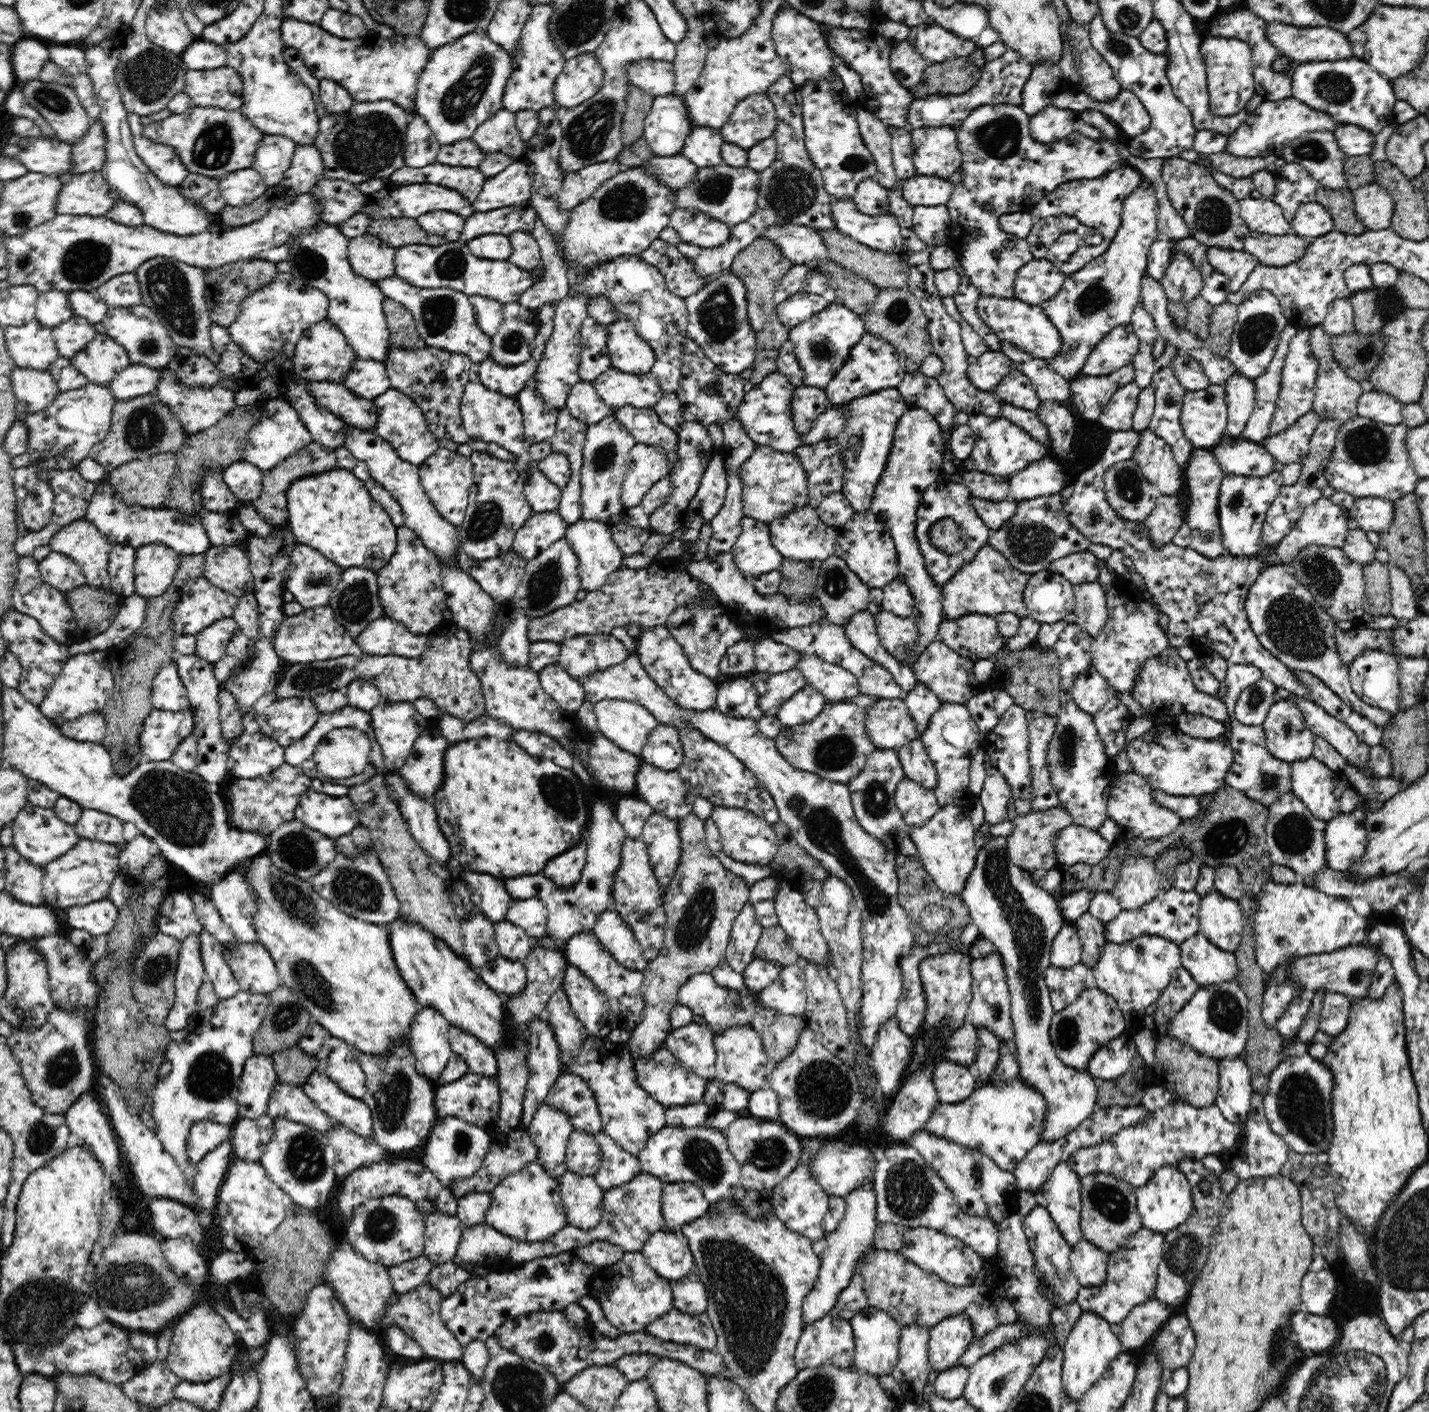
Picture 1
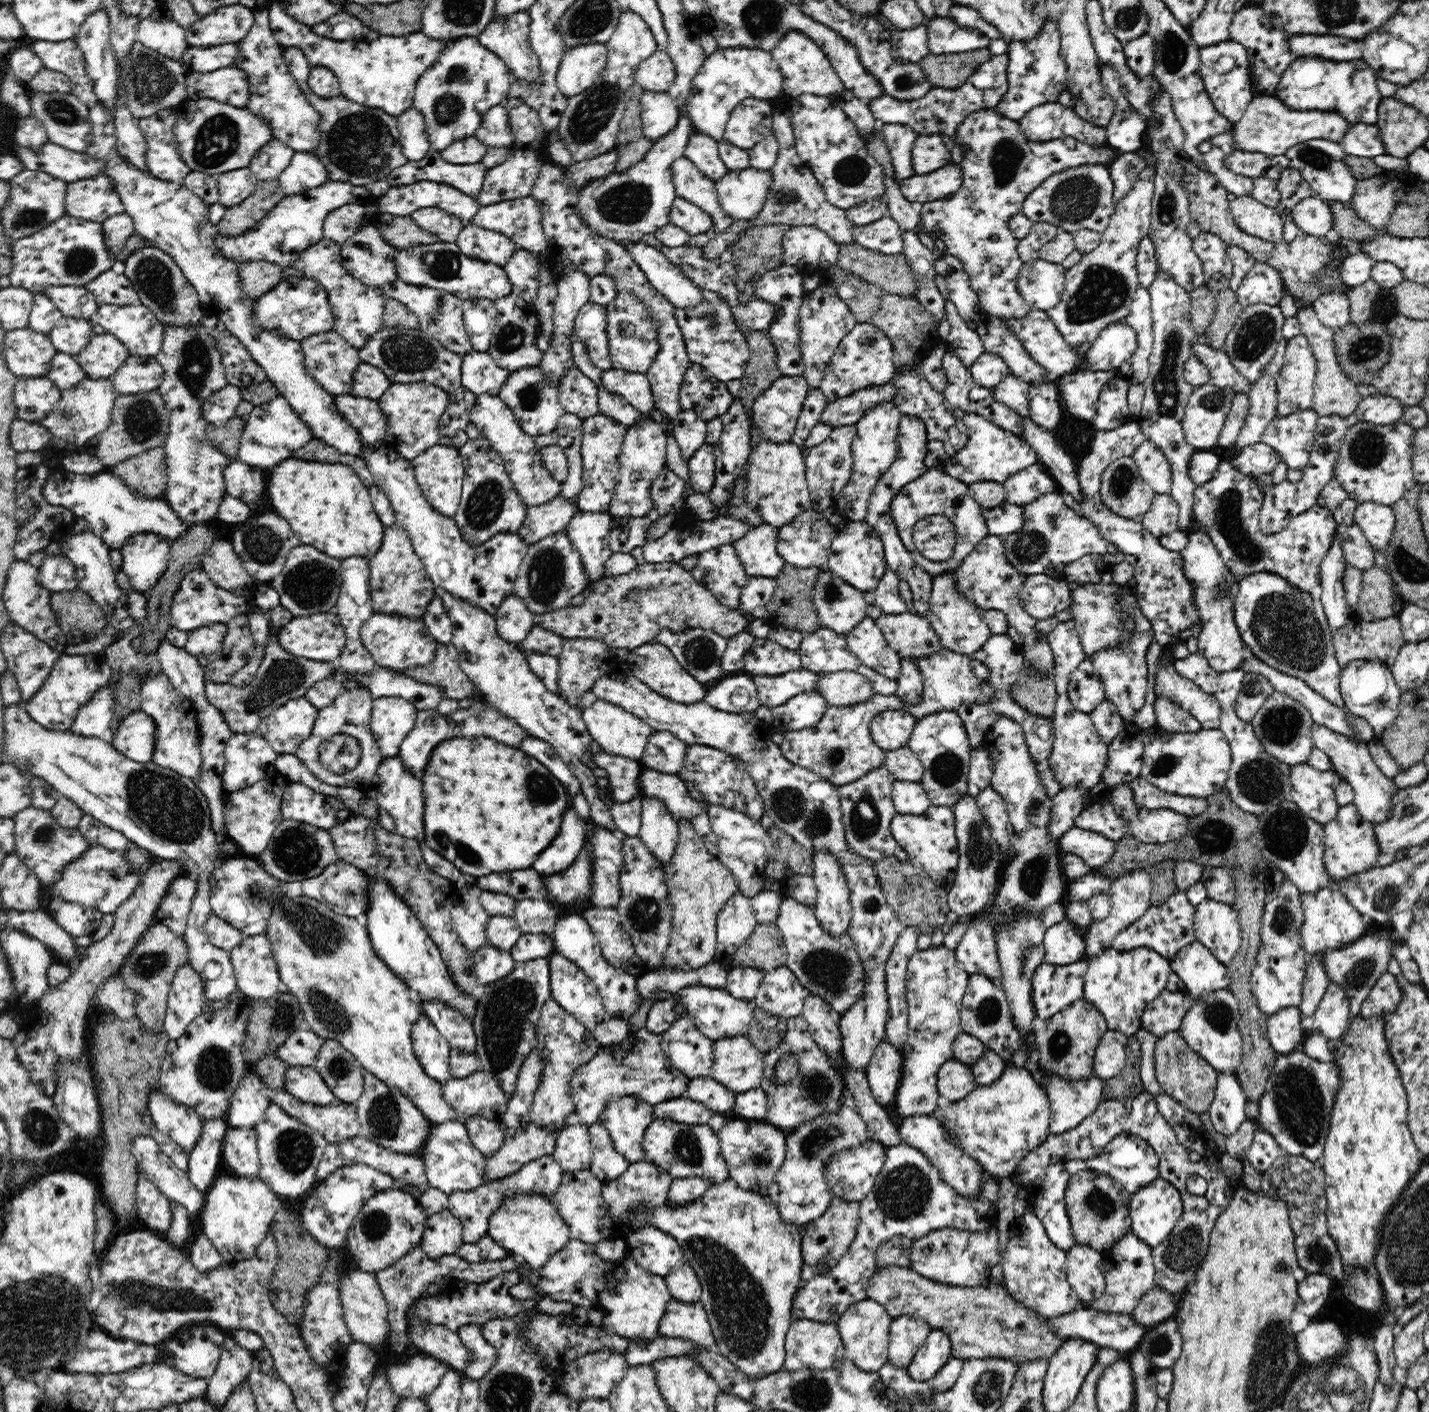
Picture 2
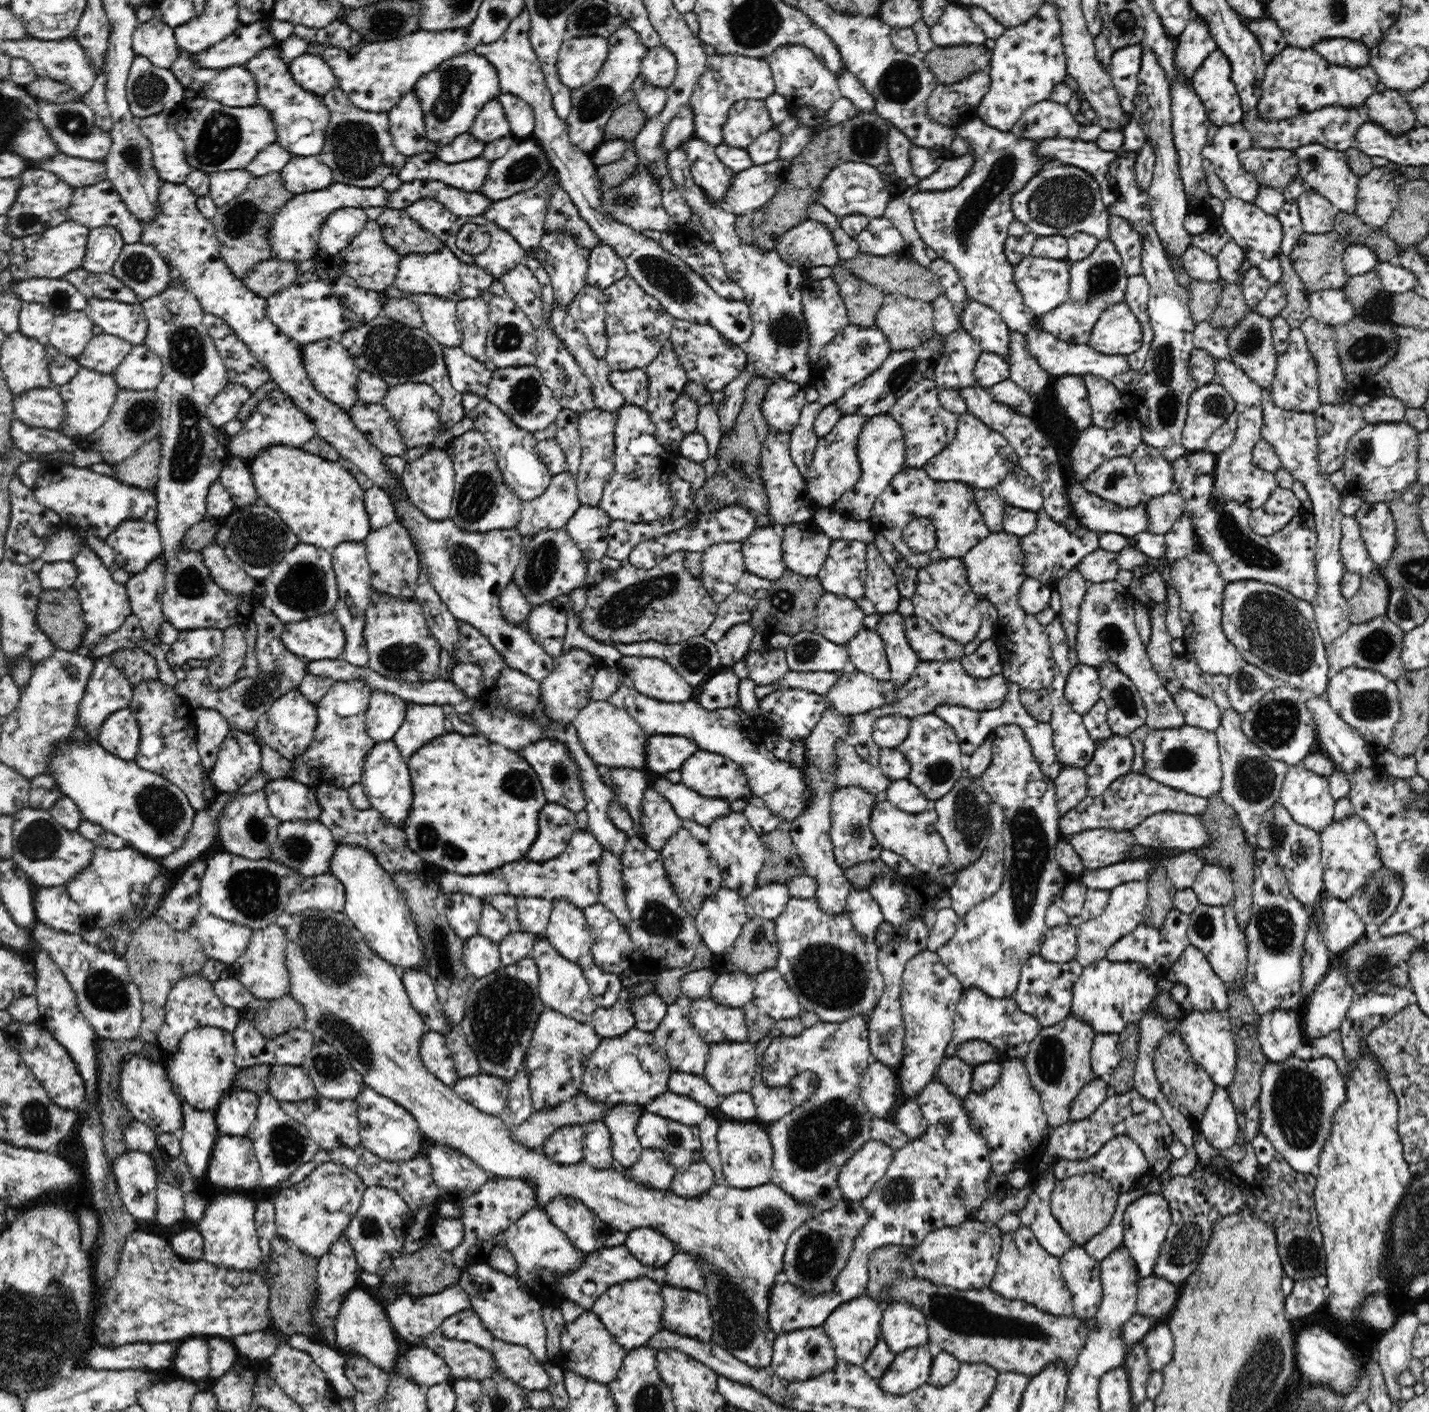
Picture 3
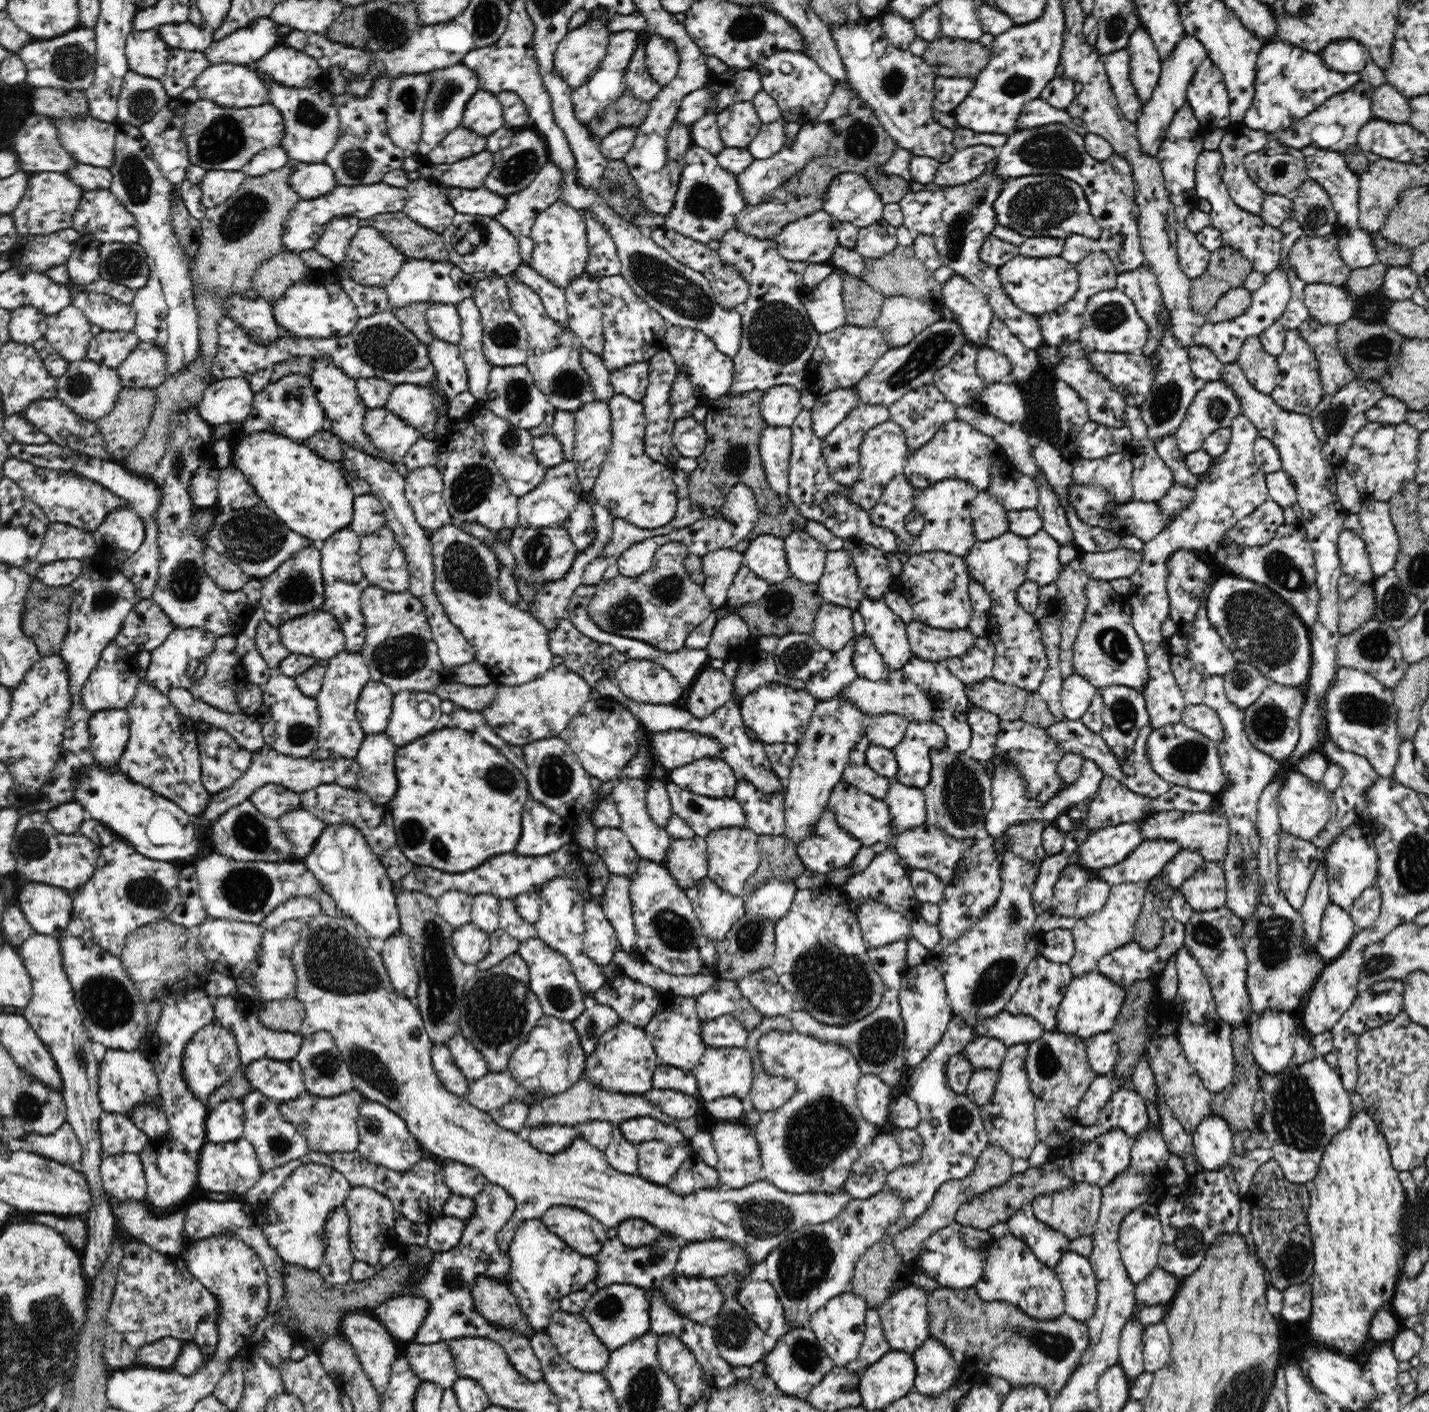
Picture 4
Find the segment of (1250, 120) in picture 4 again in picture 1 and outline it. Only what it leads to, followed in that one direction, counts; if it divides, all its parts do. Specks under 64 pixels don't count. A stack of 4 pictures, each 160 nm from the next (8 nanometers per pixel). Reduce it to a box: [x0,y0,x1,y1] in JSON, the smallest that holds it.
[1291,58,1398,134]

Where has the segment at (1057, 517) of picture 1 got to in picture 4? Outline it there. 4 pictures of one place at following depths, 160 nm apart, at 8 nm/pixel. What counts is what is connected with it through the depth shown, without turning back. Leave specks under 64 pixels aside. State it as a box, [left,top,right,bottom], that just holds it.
[1027,530,1062,586]

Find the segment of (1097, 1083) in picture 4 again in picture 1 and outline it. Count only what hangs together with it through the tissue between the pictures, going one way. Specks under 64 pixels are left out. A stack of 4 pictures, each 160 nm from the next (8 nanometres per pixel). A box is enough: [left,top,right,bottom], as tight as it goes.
[960,822,1097,1142]

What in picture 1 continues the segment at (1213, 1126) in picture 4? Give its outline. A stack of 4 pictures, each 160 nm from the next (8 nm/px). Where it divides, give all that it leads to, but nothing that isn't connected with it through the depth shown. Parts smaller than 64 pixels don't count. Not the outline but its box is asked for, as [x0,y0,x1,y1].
[1215,1056,1252,1124]

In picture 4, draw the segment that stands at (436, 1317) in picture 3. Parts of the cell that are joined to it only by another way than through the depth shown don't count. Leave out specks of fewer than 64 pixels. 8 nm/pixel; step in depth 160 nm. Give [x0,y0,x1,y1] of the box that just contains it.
[371,1297,428,1345]

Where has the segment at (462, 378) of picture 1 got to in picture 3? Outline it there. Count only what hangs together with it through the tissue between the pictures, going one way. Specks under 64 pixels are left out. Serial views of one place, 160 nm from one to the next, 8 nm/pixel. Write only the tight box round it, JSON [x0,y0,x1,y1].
[338,314,464,429]

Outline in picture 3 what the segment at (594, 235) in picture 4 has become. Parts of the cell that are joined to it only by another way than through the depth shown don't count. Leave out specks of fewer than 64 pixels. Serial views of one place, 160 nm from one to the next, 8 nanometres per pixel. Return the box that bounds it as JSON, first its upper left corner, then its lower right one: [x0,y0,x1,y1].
[587,241,626,290]

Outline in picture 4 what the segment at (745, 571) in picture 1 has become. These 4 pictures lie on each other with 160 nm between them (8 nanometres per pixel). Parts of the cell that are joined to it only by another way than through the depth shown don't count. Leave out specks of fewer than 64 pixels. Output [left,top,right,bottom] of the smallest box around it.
[743,535,792,585]

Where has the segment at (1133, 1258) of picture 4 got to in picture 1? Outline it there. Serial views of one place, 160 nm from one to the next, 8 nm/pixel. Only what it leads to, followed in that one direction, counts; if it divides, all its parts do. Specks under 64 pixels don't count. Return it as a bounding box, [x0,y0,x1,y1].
[1135,1165,1193,1236]

